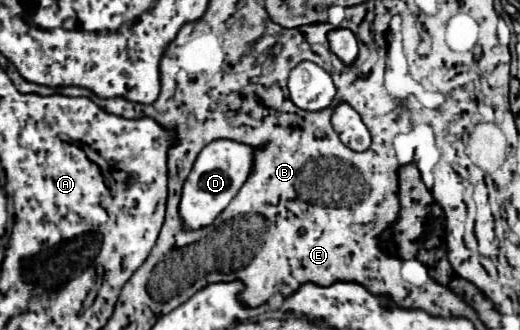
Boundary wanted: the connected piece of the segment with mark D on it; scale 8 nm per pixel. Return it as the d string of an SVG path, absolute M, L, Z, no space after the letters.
M213 140L199 152L191 174L183 182L179 200L179 218L185 230L199 230L203 226L213 224L213 220L227 208L227 204L233 200L233 196L247 180L251 160L253 148L233 140Z

